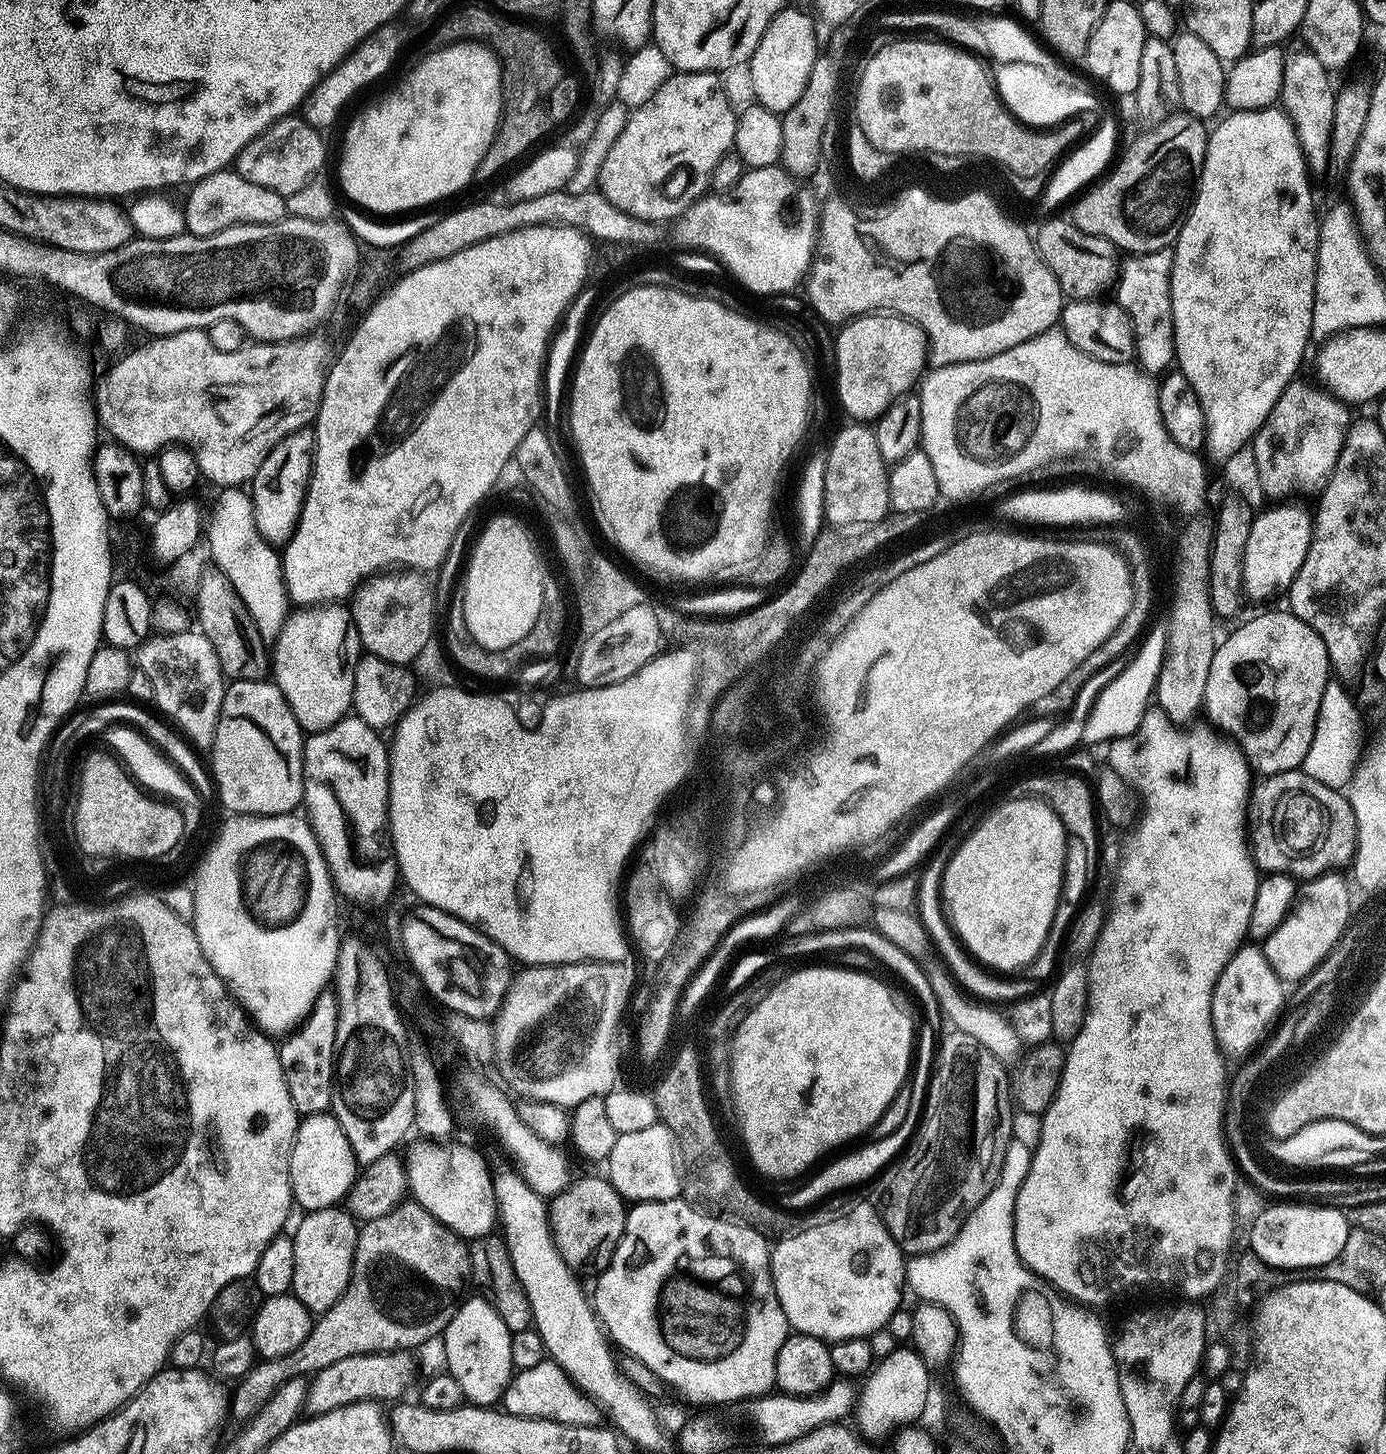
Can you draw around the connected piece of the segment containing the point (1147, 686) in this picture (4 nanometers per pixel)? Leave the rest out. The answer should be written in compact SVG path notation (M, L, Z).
M1151 625L1143 635L1139 646L1130 659L1129 666L1112 680L1096 698L1083 724L1082 742L1087 744L1106 744L1118 737L1129 736L1138 728L1142 714L1150 706L1155 693L1158 674L1164 662L1168 646L1168 630L1165 625Z

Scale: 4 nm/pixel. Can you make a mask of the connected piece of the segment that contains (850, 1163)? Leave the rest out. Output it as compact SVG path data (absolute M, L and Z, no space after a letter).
M900 1120L895 1125L896 1129L893 1132L886 1133L881 1140L872 1140L869 1144L864 1144L861 1148L854 1149L853 1152L841 1151L839 1153L841 1156L837 1160L829 1159L827 1161L829 1164L825 1168L817 1167L803 1181L805 1184L801 1188L796 1188L793 1192L786 1193L784 1201L782 1201L783 1207L788 1210L807 1210L827 1200L830 1196L847 1193L849 1191L847 1188L852 1188L855 1184L866 1183L871 1176L873 1178L879 1177L884 1169L903 1153L906 1145L913 1139L916 1126L915 1124L905 1124Z

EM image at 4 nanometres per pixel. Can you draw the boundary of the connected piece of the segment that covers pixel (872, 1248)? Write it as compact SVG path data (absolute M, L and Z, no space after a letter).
M853 1203L847 1212L840 1213L838 1218L826 1222L823 1226L813 1226L811 1230L784 1234L777 1240L780 1241L778 1241L777 1244L775 1241L770 1248L772 1254L772 1281L776 1287L778 1302L786 1314L789 1325L791 1325L796 1332L801 1332L807 1336L813 1336L814 1338L818 1338L825 1342L835 1342L838 1340L858 1338L859 1336L867 1338L874 1335L879 1328L888 1327L890 1314L894 1314L897 1308L900 1307L901 1293L906 1288L906 1257L904 1253L900 1251L900 1247L896 1244L896 1239L890 1234L890 1230L886 1230L884 1219L880 1217L880 1213L875 1203Z

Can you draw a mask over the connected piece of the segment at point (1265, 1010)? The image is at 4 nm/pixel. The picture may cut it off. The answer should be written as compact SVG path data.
M1248 942L1237 948L1226 962L1212 995L1212 1025L1220 1051L1225 1057L1244 1058L1260 1048L1278 1017L1285 1011L1284 988L1285 981L1274 974L1270 962L1264 956L1263 947Z

